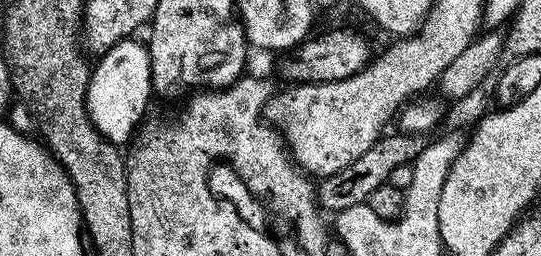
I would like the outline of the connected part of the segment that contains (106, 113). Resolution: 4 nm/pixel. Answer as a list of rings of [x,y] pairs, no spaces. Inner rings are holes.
[[[129,37],[108,48],[99,56],[100,61],[97,65],[95,63],[89,74],[86,101],[88,115],[91,117],[91,123],[95,130],[116,147],[123,146],[122,143],[127,144],[131,140],[145,116],[144,111],[148,105],[148,97],[152,95],[152,70],[149,67],[148,49],[147,46],[141,42],[138,44],[136,41]]]

